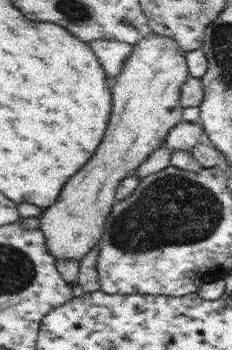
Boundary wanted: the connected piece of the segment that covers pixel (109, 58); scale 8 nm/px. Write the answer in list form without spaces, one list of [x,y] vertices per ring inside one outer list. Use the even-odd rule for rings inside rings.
[[[98,39],[89,43],[100,64],[105,70],[107,78],[117,77],[122,70],[124,61],[131,55],[133,46],[114,39]]]

